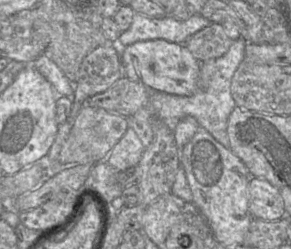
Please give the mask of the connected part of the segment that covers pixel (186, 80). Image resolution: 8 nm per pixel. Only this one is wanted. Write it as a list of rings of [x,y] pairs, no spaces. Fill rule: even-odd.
[[[166,40],[139,41],[121,49],[121,60],[124,76],[144,85],[152,92],[189,96],[199,87],[200,62],[185,44]]]

